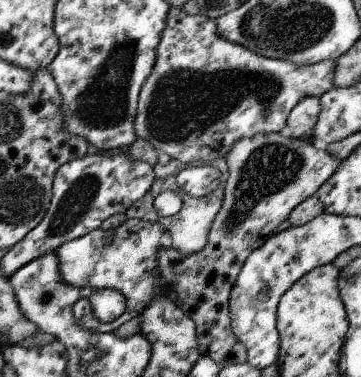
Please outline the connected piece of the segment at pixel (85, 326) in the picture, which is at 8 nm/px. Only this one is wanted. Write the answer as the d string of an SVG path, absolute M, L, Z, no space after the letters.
M127 219L121 226L110 231L100 231L98 228L98 231L86 237L66 242L54 252L58 258L60 275L68 285L77 288L116 289L126 297L126 311L107 324L94 317L90 302L86 299L76 302L73 316L83 330L101 334L114 332L126 321L139 317L152 300L163 294L162 286L159 285L157 251L164 248L160 244L160 237L166 232L164 227L158 222Z

